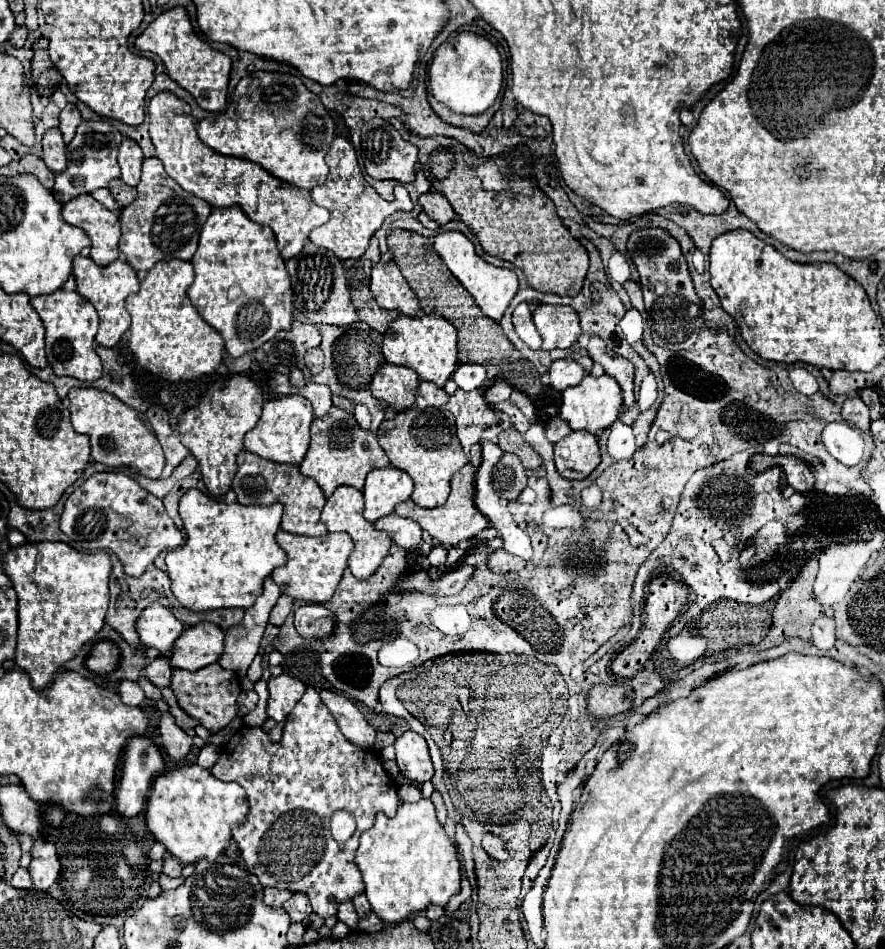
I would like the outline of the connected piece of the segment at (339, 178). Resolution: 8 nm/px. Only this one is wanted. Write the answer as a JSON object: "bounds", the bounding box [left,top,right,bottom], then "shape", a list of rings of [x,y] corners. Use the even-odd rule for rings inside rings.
{"bounds":[308,138,396,260],"shape":[[[334,138],[332,146],[326,154],[326,164],[330,168],[328,180],[322,186],[312,188],[312,200],[318,206],[328,208],[330,220],[326,224],[314,228],[308,238],[316,246],[322,246],[322,248],[334,252],[336,258],[340,258],[340,260],[360,258],[368,248],[368,240],[382,226],[384,218],[388,218],[390,214],[396,212],[394,202],[386,202],[384,198],[380,198],[376,194],[376,190],[372,186],[368,186],[358,162],[356,162],[354,146],[346,138]]]}

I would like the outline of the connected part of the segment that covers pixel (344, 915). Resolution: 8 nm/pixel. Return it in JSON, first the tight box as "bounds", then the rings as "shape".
{"bounds":[338,902,360,930],"shape":[[[344,902],[344,904],[340,906],[340,910],[338,910],[338,920],[342,920],[350,930],[356,930],[360,918],[358,918],[352,902]]]}

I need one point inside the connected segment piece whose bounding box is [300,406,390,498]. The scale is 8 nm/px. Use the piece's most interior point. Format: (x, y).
(341, 452)

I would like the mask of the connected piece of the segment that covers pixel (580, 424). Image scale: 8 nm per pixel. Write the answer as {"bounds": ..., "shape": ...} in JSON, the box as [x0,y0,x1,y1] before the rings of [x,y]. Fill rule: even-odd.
{"bounds":[560,376,622,434],"shape":[[[586,376],[578,386],[566,388],[562,392],[562,408],[560,408],[560,418],[568,422],[572,430],[586,430],[590,434],[596,434],[598,430],[608,428],[618,416],[622,408],[622,392],[618,388],[618,382],[612,376]]]}

